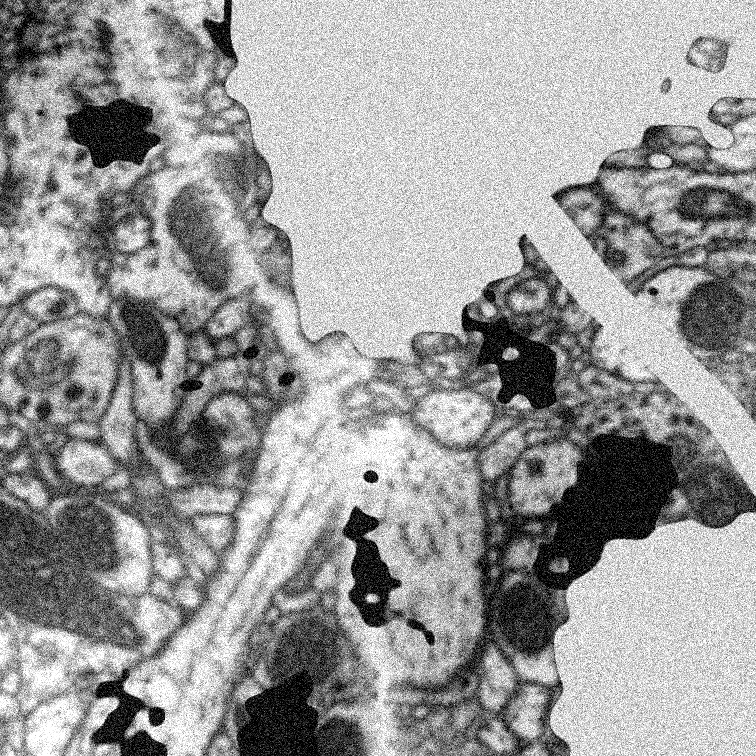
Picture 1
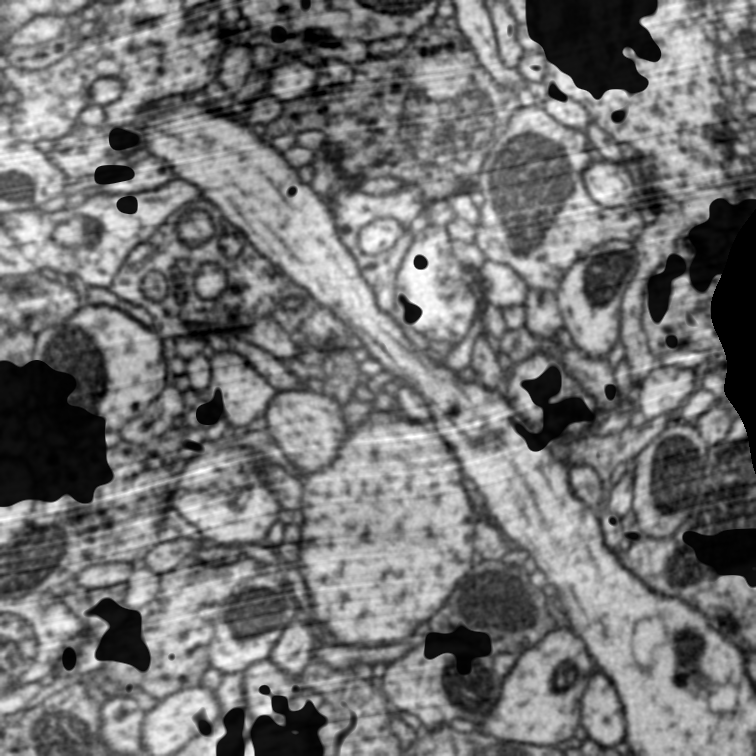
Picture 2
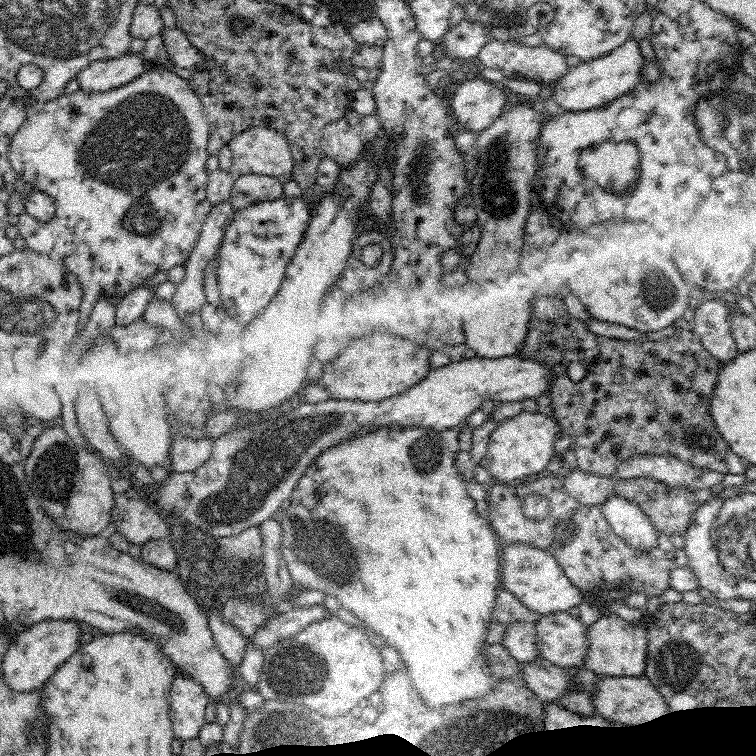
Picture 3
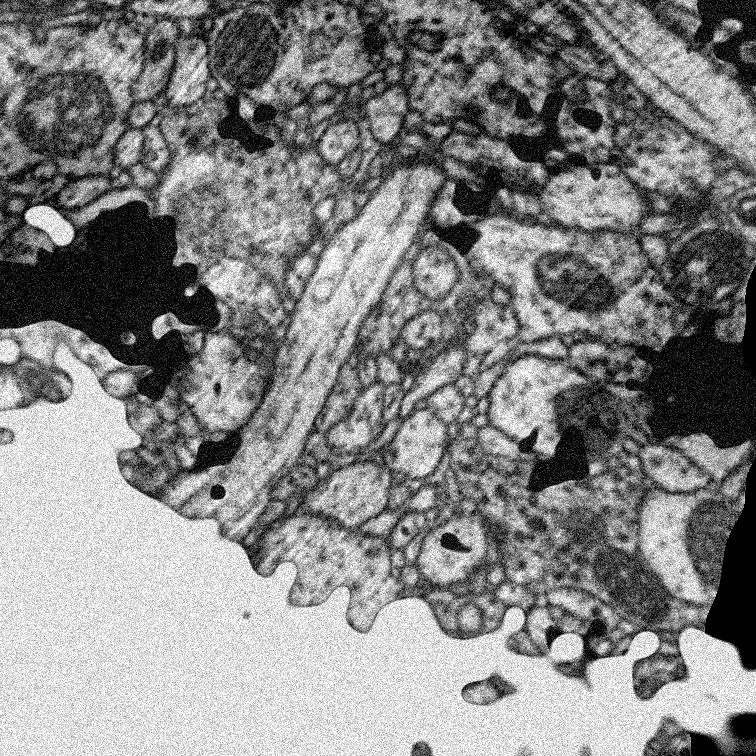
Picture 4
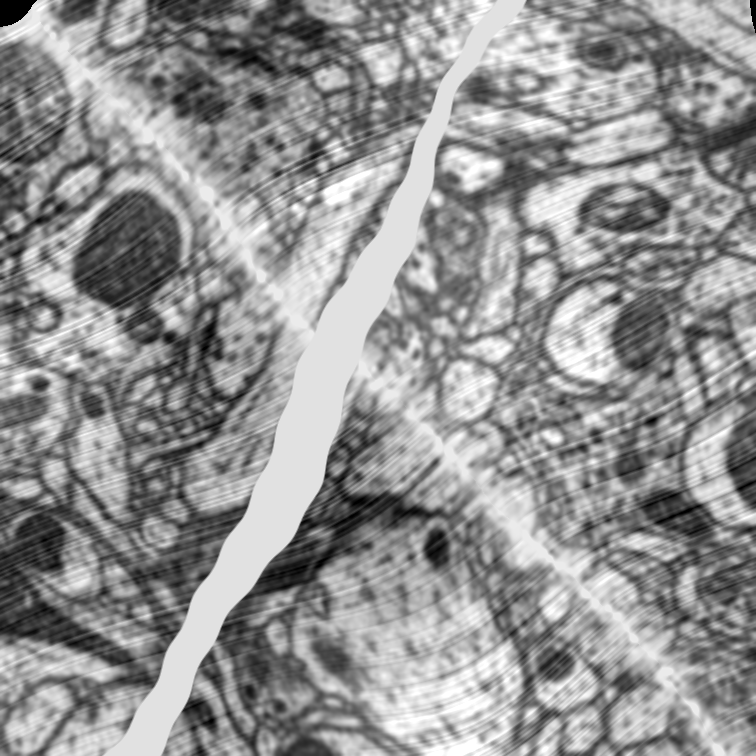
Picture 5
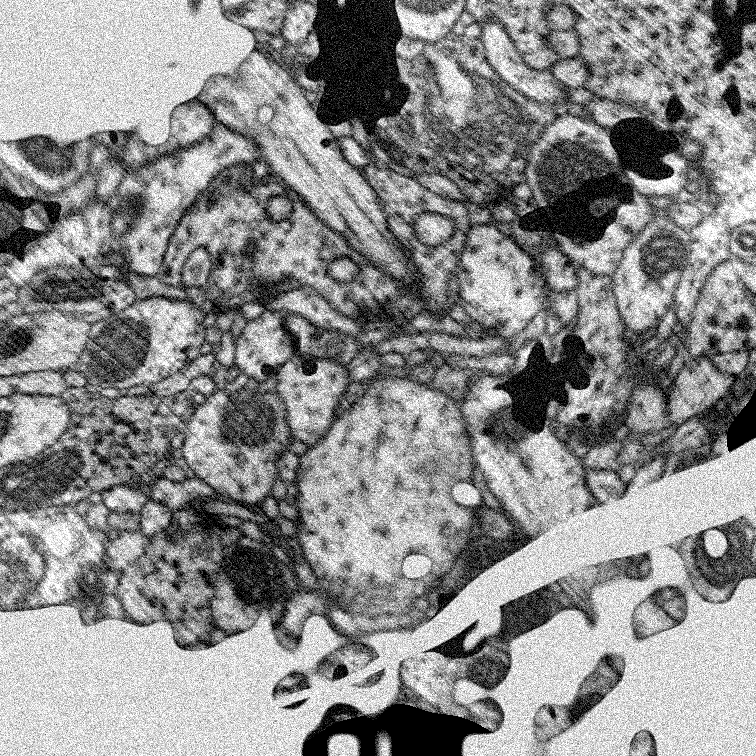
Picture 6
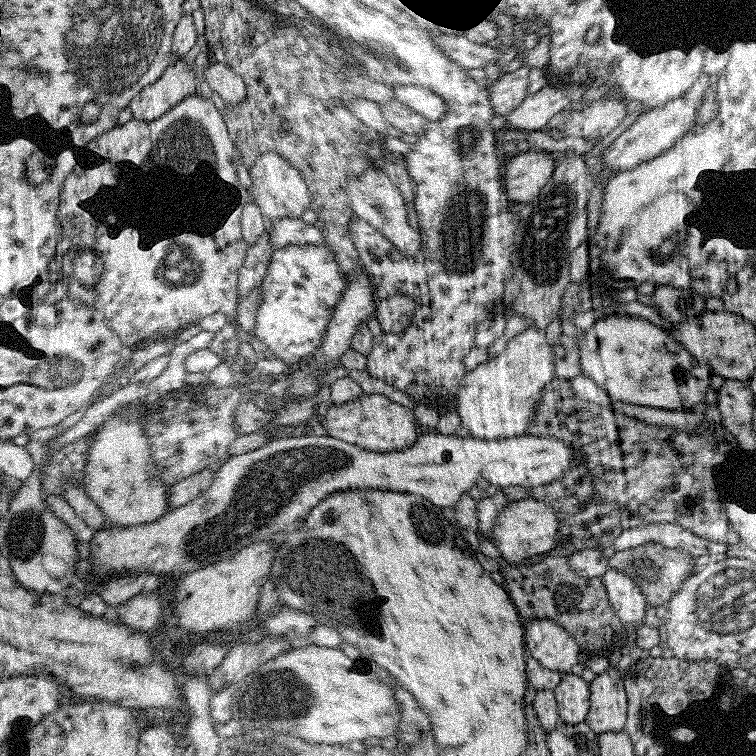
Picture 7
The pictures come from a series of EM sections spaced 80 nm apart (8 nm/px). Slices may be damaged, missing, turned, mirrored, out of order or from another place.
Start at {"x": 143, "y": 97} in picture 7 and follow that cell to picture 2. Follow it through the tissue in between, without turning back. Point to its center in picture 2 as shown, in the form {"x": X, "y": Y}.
{"x": 565, "y": 111}

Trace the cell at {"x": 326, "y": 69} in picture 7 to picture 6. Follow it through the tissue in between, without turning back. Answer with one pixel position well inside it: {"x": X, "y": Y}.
{"x": 456, "y": 117}

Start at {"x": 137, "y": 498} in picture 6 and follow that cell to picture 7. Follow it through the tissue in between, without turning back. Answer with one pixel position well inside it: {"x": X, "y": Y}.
{"x": 674, "y": 536}

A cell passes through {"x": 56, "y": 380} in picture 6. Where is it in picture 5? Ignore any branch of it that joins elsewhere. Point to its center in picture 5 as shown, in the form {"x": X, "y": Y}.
{"x": 722, "y": 373}

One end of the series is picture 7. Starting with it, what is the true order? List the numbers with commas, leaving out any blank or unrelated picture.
7, 3, 5, 4, 1, 2, 6

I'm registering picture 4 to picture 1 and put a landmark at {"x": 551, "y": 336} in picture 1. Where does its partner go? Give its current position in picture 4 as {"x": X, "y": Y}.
{"x": 442, "y": 380}

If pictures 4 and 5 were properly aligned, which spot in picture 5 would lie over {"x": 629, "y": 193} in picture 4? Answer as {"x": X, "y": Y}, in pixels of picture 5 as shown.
{"x": 676, "y": 126}

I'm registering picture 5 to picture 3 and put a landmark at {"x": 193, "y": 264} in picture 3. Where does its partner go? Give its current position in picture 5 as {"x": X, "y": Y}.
{"x": 189, "y": 356}

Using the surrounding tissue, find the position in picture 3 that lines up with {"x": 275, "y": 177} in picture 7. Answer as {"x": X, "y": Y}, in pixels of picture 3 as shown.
{"x": 257, "y": 142}

